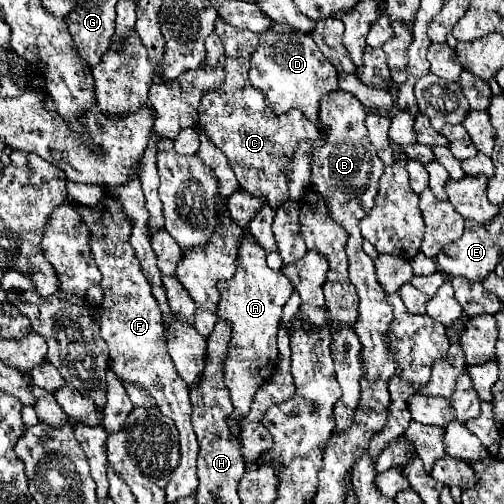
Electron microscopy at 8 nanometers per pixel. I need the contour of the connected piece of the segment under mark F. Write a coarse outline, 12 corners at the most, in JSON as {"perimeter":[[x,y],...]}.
{"perimeter":[[114,197],[86,207],[112,371],[180,433],[168,503],[196,493],[188,385]]}

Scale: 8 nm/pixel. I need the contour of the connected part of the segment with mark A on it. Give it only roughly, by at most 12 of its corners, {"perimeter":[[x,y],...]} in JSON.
{"perimeter":[[246,237],[220,291],[232,329],[224,381],[240,437],[256,389],[278,367],[276,335],[294,289]]}

